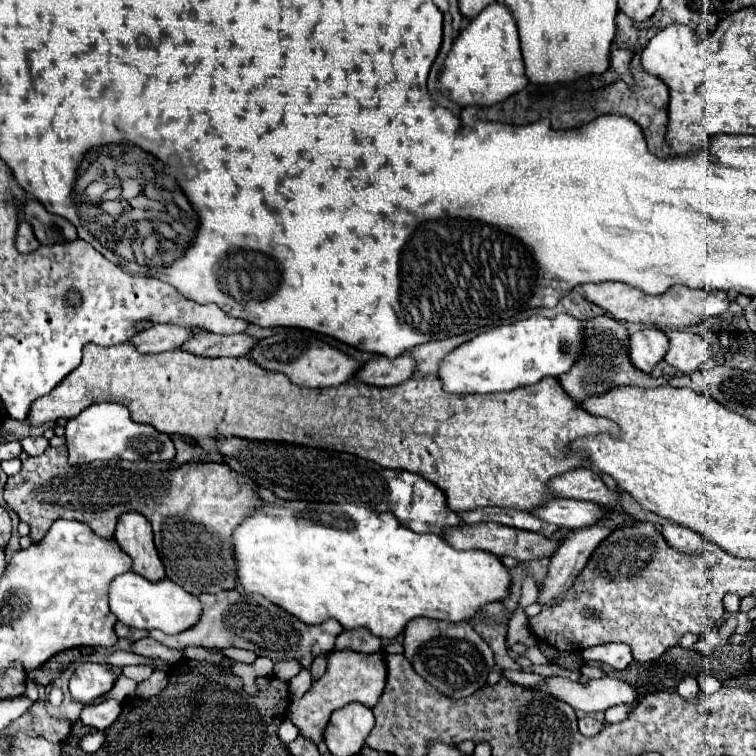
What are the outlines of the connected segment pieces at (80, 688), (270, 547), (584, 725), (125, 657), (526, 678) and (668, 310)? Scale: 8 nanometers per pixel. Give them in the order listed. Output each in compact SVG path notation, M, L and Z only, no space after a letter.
M81 663L69 679L69 691L79 703L87 705L105 695L113 683L115 675L111 669L99 663Z
M289 501L285 507L279 505L271 505L265 503L263 507L259 507L253 515L249 515L237 529L233 535L233 551L235 551L235 563L237 563L237 577L239 577L239 591L247 591L247 593L259 593L265 599L271 599L271 603L283 607L285 611L291 611L297 619L303 619L303 623L309 625L319 625L327 619L337 619L345 629L357 629L357 627L369 627L373 635L381 637L381 639L395 639L405 625L415 619L415 617L429 617L429 619L441 619L441 621L451 621L451 623L459 623L459 621L471 621L487 603L493 601L503 601L509 595L509 587L511 587L511 575L507 571L507 567L503 565L501 557L495 557L489 551L457 551L453 549L443 537L439 535L431 535L431 533L415 533L409 527L401 525L399 519L391 513L379 513L355 503L307 503L307 501Z
M583 717L579 719L579 731L585 735L585 737L591 737L591 735L597 735L599 731L603 731L605 723L597 721L597 719L591 719L591 717Z
M113 651L111 655L105 657L105 663L117 665L117 667L125 667L125 665L133 665L133 663L153 665L153 659L145 659L145 657L141 657L141 655L131 653L131 651Z
M503 669L501 675L511 681L511 683L517 683L517 685L525 685L525 687L535 687L543 681L541 675L535 675L535 673L527 673L527 671L511 671L511 669Z
M599 283L599 285L583 285L583 295L603 307L619 321L627 323L643 323L643 325L657 325L657 327L689 327L697 325L703 319L717 317L729 309L729 295L723 291L707 291L707 289L689 289L685 285L675 285L663 295L647 295L627 283Z

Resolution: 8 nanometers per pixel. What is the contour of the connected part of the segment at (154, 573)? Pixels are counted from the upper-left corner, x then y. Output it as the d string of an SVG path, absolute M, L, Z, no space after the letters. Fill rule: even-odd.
M137 511L119 515L115 527L115 539L119 547L133 559L133 571L149 581L165 579L163 563L153 545L151 523Z

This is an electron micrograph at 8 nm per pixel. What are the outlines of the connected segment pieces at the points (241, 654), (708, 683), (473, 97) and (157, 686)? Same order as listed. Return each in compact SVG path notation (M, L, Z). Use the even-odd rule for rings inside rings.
M207 649L209 653L219 653L223 657L229 657L233 661L241 661L241 663L253 663L255 661L255 653L245 651L245 649Z
M705 669L705 671L699 675L699 685L701 685L701 691L703 691L705 695L711 695L711 693L715 693L715 691L721 687L721 681L719 681L717 677L713 677L709 669Z
M495 1L485 7L465 31L459 33L453 49L443 63L437 87L449 101L457 103L459 107L487 107L519 93L521 89L525 89L527 83L529 81L525 77L525 67L521 59L517 25L511 13L507 13L507 7Z
M153 671L153 675L147 681L143 681L143 683L137 685L135 695L139 699L149 699L149 697L161 693L165 687L167 687L167 675L163 671Z

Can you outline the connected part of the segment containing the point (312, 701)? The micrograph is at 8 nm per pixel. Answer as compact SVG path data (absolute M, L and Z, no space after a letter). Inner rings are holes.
M333 649L327 655L325 675L319 681L315 681L311 685L311 689L301 699L291 703L289 719L299 727L303 737L319 743L323 737L323 727L327 725L327 719L335 709L339 709L347 703L353 703L353 701L373 707L379 701L379 697L385 689L385 683L387 683L387 667L385 667L385 653L383 651L365 655L365 653L357 653L351 649L343 649L343 651Z

